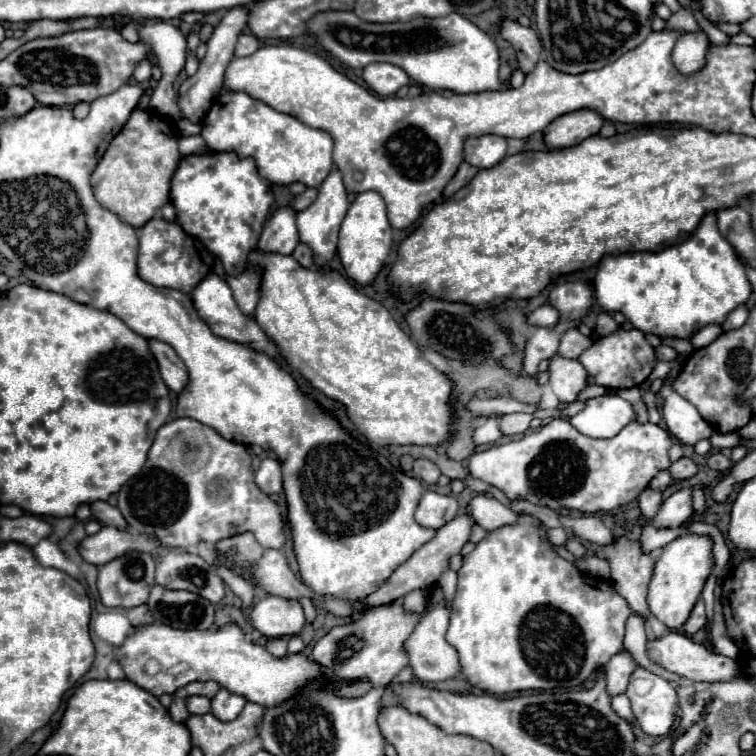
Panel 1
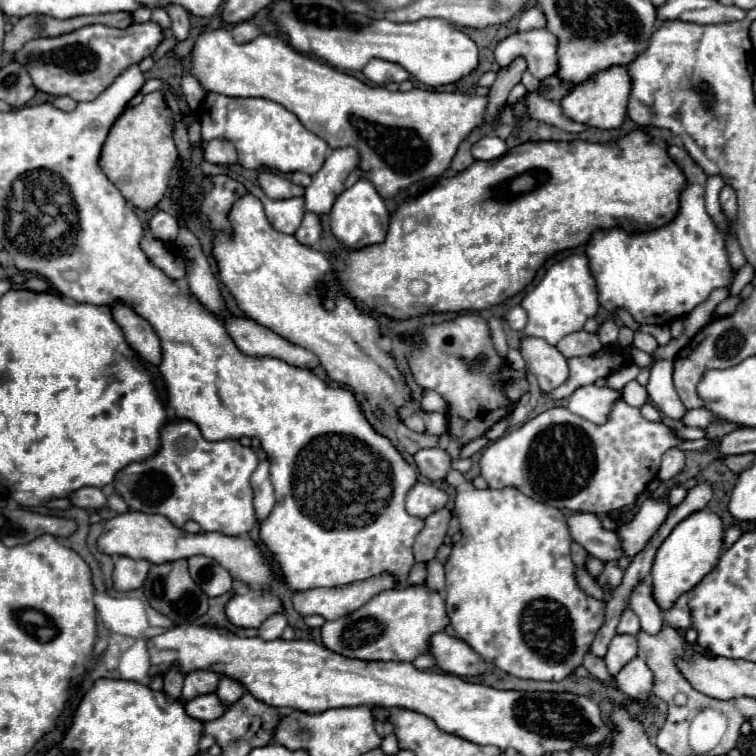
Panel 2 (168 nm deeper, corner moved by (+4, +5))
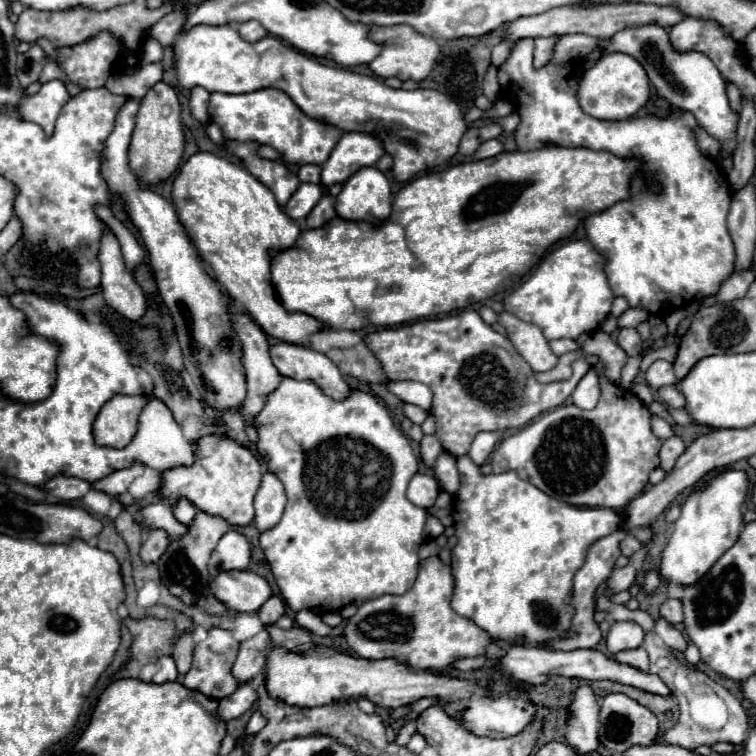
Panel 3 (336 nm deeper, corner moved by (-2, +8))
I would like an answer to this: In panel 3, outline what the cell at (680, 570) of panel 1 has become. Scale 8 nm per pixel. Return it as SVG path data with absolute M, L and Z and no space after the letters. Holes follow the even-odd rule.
M724 470L708 484L696 486L682 504L682 514L674 522L670 540L662 552L660 574L668 582L690 586L698 582L724 550L736 542L742 530L742 506L750 488L748 474L742 470Z

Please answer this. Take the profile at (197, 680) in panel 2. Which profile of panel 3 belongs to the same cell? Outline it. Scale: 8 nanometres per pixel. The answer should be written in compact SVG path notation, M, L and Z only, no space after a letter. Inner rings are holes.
M212 628L206 636L206 640L202 640L196 650L194 650L194 662L192 662L192 668L182 676L182 684L186 688L192 688L192 690L200 690L202 694L214 698L214 700L220 700L220 698L226 698L230 696L236 688L238 688L238 682L236 678L232 676L232 664L236 660L236 654L238 654L238 646L240 642L232 636L230 630L222 630L222 628Z

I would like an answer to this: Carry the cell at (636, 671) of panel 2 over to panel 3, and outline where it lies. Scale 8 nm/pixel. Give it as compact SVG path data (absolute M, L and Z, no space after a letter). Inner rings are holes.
M642 646L632 648L632 650L622 650L618 654L614 654L614 660L622 662L622 664L630 664L636 666L638 670L648 670L648 654Z

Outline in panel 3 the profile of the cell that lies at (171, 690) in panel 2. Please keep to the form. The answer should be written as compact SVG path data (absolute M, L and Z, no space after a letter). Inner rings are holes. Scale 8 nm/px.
M184 632L176 644L174 644L174 652L172 652L172 658L178 666L178 672L180 676L184 676L188 672L188 666L192 664L192 652L194 652L194 638L192 638L192 632Z

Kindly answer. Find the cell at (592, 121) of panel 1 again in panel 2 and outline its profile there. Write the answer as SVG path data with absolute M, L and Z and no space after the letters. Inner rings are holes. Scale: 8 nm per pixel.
M614 65L576 85L560 101L560 107L562 107L562 115L576 123L584 123L600 129L616 129L622 125L622 119L626 115L628 95L630 95L630 77L622 65Z

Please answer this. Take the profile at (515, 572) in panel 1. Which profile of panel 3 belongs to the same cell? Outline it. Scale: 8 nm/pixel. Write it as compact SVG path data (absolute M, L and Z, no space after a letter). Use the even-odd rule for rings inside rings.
M468 458L458 460L458 472L462 486L458 500L454 498L454 534L458 544L452 550L452 570L456 578L452 608L456 614L470 618L480 628L488 630L492 638L512 642L516 638L528 640L530 646L544 640L562 636L572 620L572 606L568 604L572 594L572 578L582 566L588 548L620 528L620 516L612 508L578 508L560 502L528 480L522 480L516 470L502 474L480 474L480 468Z

